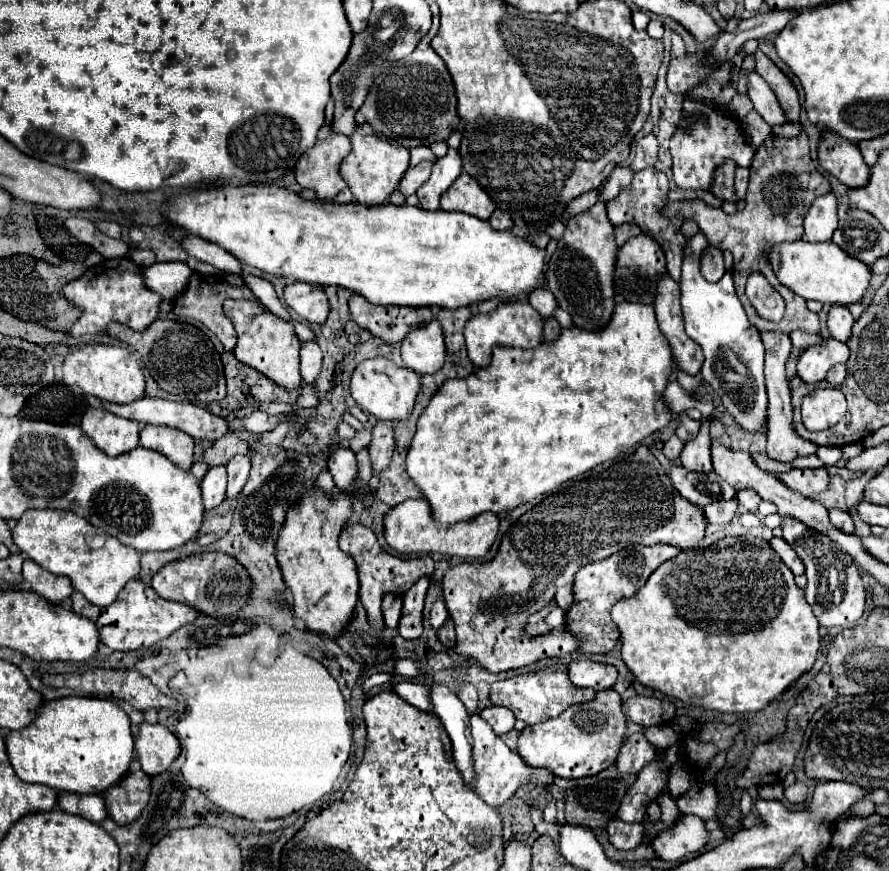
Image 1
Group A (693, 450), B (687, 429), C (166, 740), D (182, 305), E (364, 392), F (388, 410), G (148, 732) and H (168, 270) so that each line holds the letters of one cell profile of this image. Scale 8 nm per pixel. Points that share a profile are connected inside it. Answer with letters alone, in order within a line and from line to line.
A
B
C G
D
E F
H

